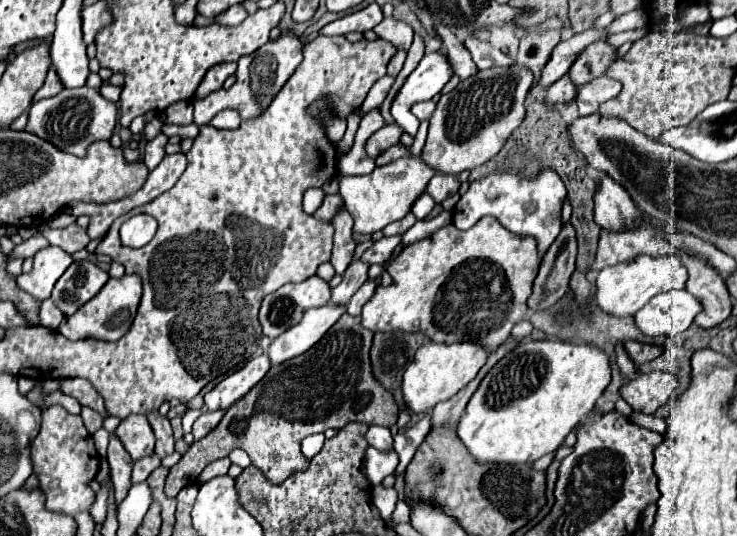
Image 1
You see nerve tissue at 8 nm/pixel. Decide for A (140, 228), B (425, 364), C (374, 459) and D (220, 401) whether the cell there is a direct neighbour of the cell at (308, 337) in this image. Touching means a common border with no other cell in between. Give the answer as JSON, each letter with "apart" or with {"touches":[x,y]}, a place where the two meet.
{"A":"apart","B":"apart","C":"apart","D":{"touches":[268,358]}}

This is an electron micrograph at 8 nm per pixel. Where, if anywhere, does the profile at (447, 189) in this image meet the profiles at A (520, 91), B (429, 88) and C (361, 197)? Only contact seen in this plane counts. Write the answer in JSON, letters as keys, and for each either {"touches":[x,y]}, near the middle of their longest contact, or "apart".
{"A":{"touches":[445,173]},"B":"apart","C":{"touches":[428,181]}}

